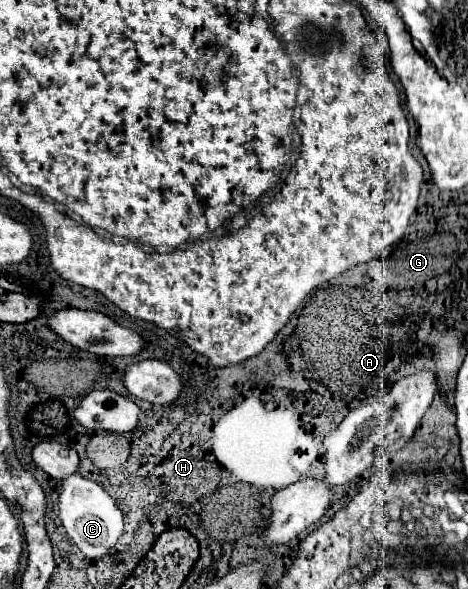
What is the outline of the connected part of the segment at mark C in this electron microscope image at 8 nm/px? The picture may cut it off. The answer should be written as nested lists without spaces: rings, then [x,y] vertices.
[[[71,474],[61,480],[61,492],[57,500],[59,500],[59,518],[63,522],[67,536],[87,558],[107,554],[107,550],[121,538],[123,514],[117,508],[115,500],[97,482],[83,478],[79,474]]]

